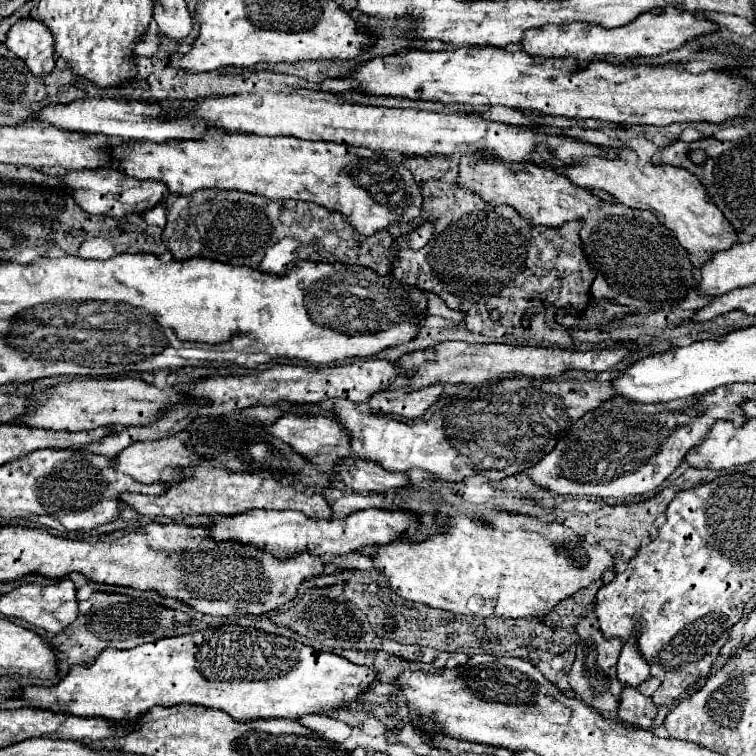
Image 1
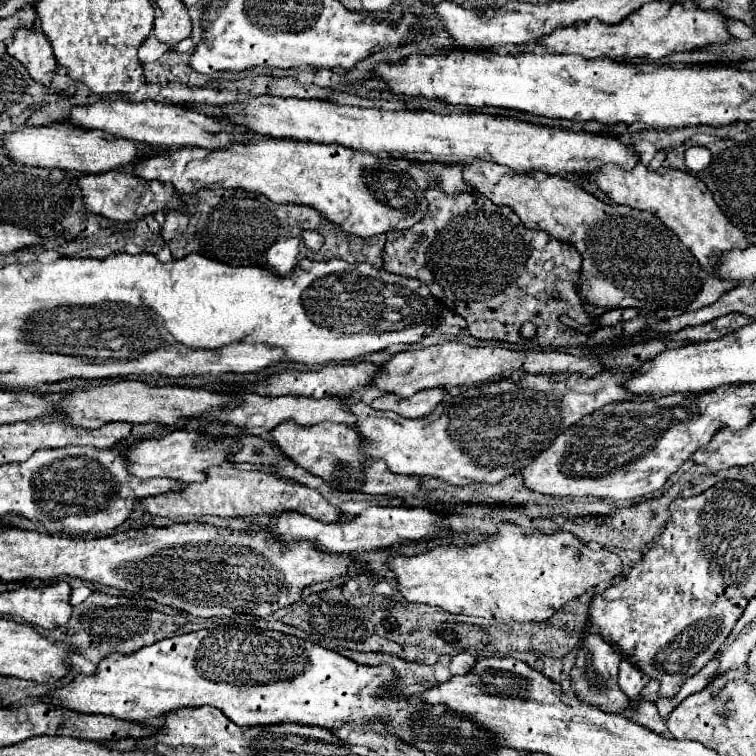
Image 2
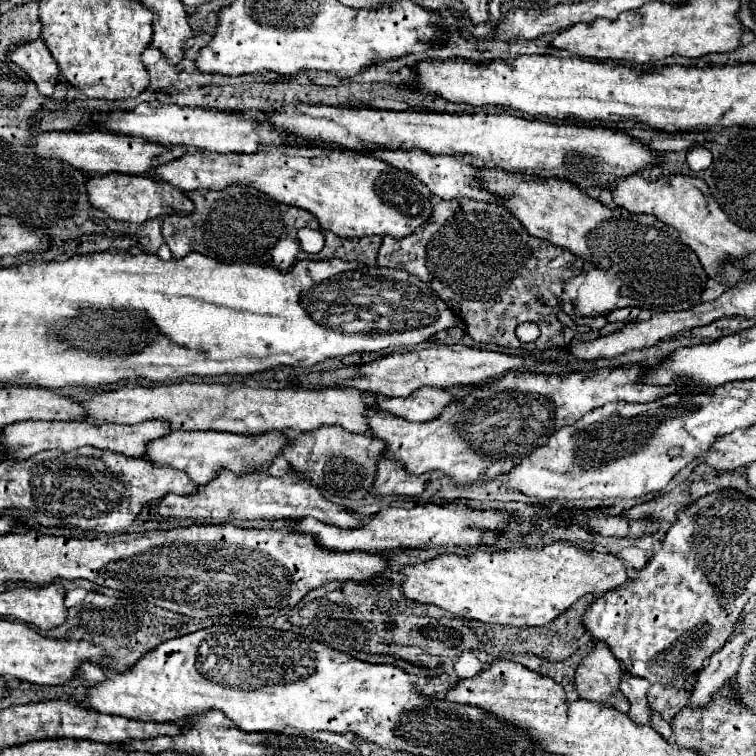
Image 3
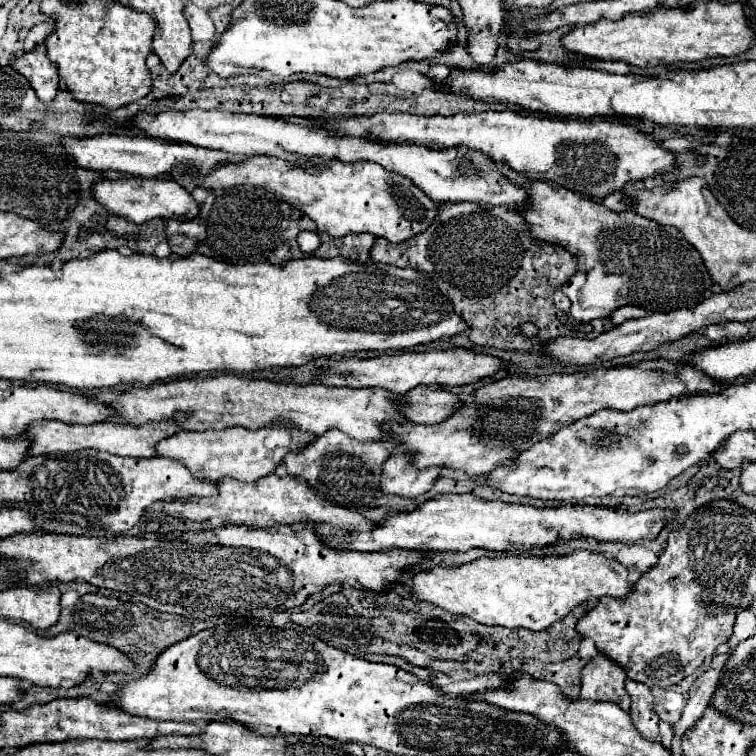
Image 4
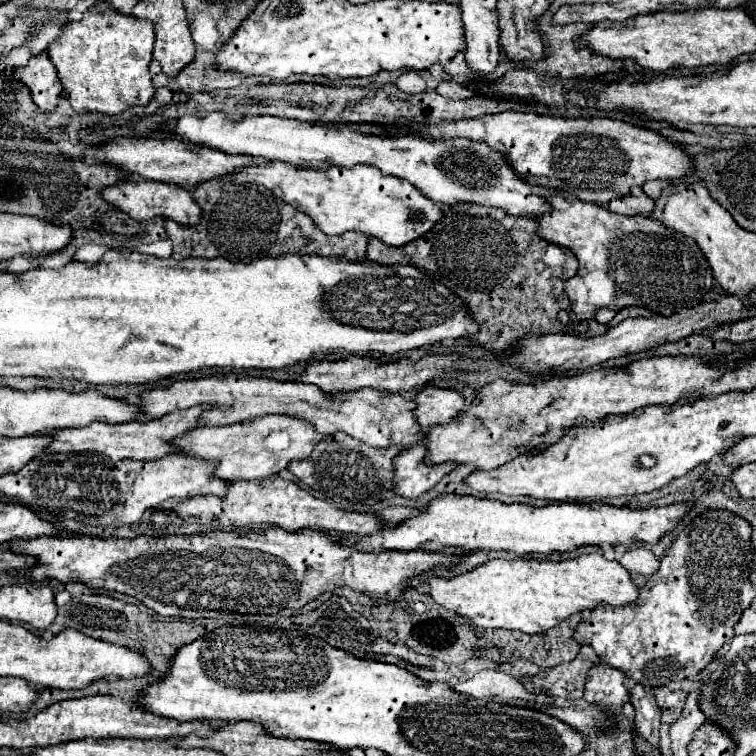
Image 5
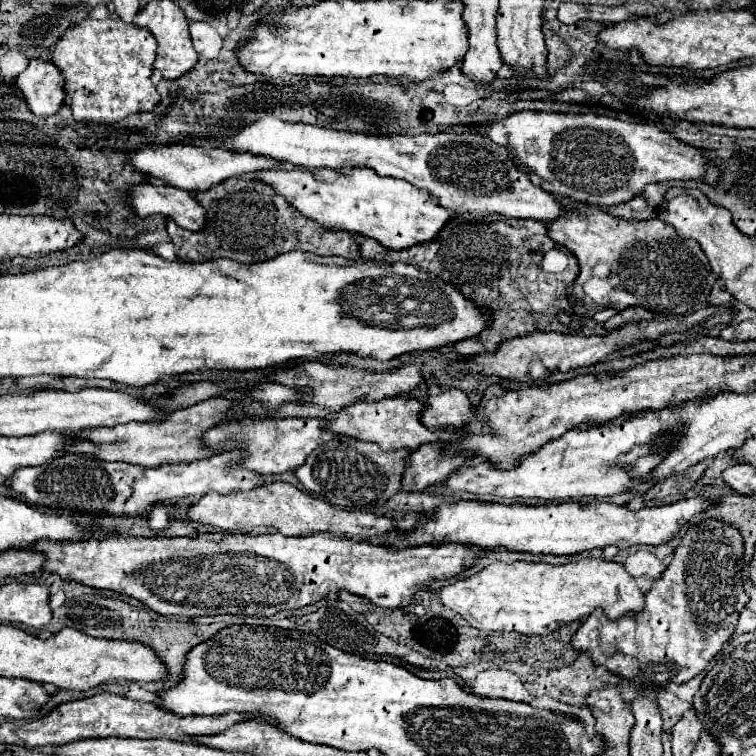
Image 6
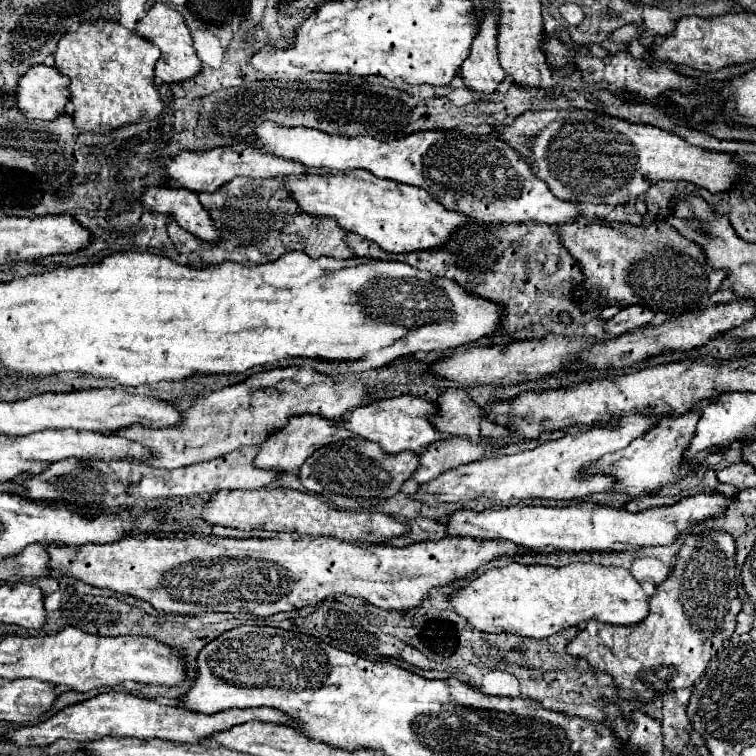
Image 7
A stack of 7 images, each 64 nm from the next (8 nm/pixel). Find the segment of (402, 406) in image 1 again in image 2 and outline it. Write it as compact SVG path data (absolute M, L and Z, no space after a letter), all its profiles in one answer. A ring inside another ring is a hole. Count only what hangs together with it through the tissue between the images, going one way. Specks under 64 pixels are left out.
M428 388L428 390L420 390L410 398L402 398L402 396L392 396L392 394L382 394L380 398L376 398L370 406L376 410L390 410L396 412L404 418L422 418L428 416L446 396L444 388Z

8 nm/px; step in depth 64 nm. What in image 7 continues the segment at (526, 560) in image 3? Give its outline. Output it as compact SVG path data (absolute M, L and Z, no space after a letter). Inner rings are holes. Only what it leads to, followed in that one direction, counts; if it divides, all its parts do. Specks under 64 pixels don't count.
M508 564L504 568L492 568L472 580L468 586L460 588L456 594L450 596L452 608L460 616L464 616L474 628L482 632L494 632L494 634L518 634L528 638L548 638L564 628L578 626L586 620L596 620L602 624L612 626L634 626L640 624L648 612L648 596L644 594L640 582L626 570L626 568L614 568L614 566L598 566L598 564L568 564L562 568L552 566L520 566L520 564Z

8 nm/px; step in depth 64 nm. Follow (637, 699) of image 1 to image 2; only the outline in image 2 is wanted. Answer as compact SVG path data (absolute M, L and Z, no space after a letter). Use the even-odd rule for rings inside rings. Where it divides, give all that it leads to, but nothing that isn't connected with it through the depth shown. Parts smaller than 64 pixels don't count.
M640 700L636 706L630 704L630 708L626 710L626 716L630 716L630 720L642 724L642 726L648 726L650 730L658 732L658 734L666 734L668 728L664 724L664 720L660 718L658 710L654 704L646 702L646 700Z

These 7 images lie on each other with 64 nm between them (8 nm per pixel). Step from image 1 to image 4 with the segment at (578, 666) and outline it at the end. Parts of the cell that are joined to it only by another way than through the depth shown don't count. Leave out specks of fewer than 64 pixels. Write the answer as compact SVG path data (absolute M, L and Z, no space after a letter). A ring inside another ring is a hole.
M598 654L582 670L580 698L596 702L614 702L628 712L630 696L624 688L624 682L626 682L626 672L606 656Z

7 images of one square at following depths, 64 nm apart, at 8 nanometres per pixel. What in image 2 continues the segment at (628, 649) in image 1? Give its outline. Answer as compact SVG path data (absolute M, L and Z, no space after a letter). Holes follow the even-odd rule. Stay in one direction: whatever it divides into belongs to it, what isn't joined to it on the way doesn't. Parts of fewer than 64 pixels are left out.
M622 658L620 674L618 674L618 686L630 698L632 704L636 704L642 698L640 692L648 682L650 682L650 678L644 676L644 672L640 672L638 668L634 668L634 664L630 664L626 658Z

